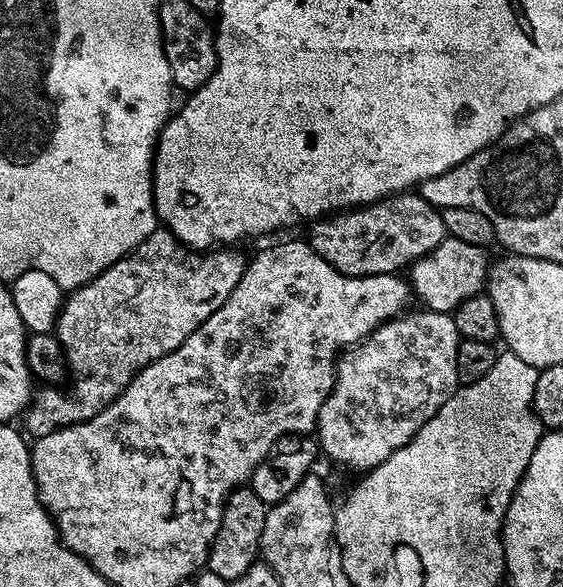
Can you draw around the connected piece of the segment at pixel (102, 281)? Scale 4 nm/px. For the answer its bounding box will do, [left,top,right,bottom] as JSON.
[23,229,247,440]

